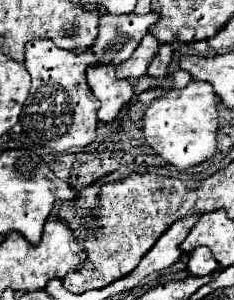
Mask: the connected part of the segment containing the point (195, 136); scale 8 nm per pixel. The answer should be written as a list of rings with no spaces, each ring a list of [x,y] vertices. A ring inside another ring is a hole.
[[[191,81],[183,89],[169,89],[163,97],[153,99],[143,115],[143,135],[147,145],[161,155],[169,165],[187,169],[209,159],[215,149],[217,137],[217,95],[205,81]]]

